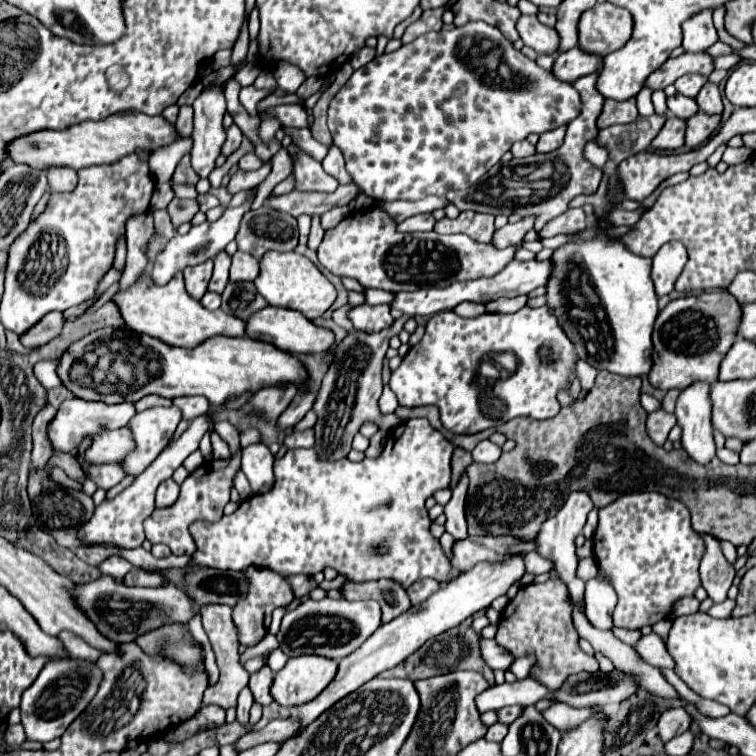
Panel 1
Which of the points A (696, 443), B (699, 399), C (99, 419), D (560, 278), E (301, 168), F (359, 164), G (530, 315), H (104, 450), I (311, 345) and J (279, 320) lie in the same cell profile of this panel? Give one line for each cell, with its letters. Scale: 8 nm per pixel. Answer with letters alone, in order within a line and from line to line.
A B
C
D
E
F
G
H
I J

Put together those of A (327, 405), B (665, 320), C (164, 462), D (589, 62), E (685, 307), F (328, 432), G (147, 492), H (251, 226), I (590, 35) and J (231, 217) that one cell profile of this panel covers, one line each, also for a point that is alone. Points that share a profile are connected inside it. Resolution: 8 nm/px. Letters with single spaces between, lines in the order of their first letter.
A F
B E
C G
D
H
I
J

